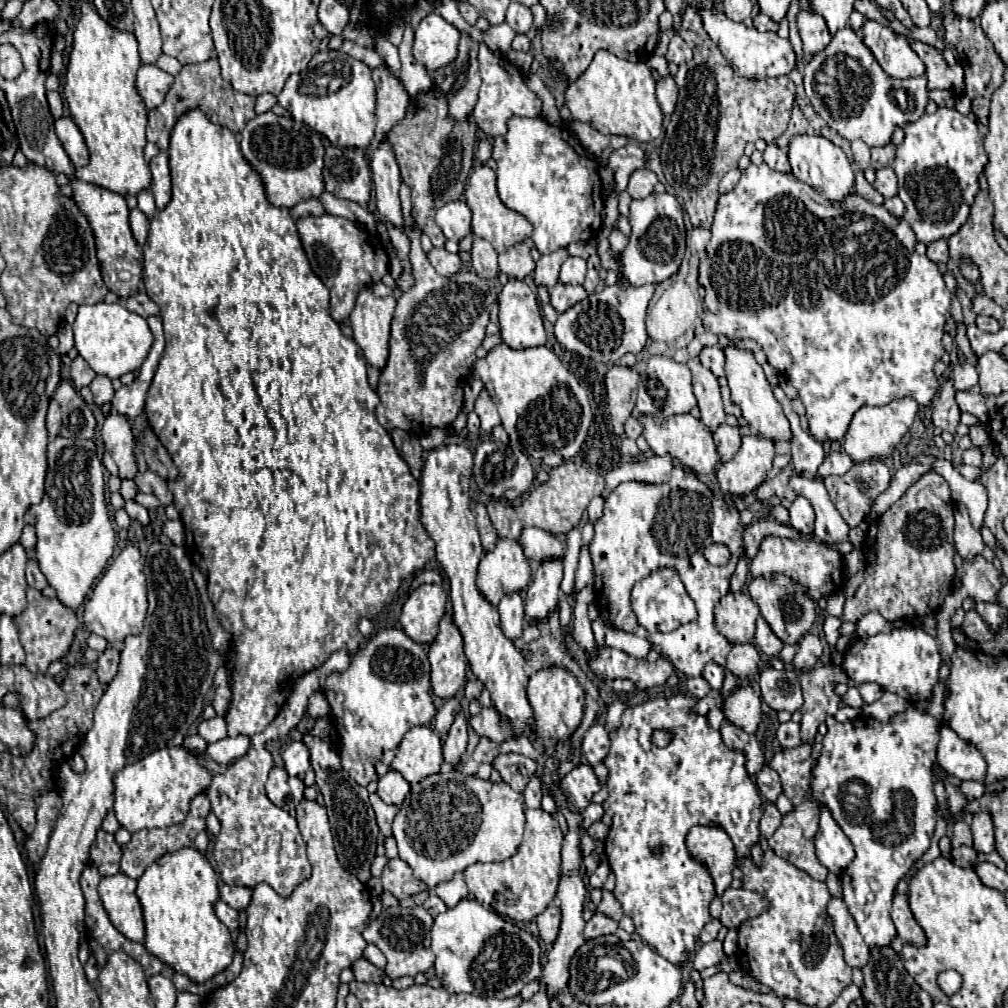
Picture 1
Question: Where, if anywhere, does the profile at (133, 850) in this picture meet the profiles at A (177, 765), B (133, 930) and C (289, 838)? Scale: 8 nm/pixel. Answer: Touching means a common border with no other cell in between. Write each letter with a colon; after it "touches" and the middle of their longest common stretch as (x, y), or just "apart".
A: touches (175, 823)
B: touches (127, 875)
C: touches (209, 800)

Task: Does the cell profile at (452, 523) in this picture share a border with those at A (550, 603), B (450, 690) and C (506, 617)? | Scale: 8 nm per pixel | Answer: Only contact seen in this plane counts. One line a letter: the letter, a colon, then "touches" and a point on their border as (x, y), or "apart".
A: apart
B: touches (461, 637)
C: touches (501, 627)

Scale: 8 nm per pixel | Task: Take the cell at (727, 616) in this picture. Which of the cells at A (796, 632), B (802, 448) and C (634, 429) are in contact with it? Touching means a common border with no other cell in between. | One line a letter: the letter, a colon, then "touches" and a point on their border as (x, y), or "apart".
A: touches (754, 602)
B: apart
C: apart

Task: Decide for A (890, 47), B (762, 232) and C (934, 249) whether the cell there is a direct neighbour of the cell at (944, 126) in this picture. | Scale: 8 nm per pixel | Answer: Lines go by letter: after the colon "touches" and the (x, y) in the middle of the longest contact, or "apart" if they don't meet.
A: apart
B: touches (910, 227)
C: touches (937, 239)

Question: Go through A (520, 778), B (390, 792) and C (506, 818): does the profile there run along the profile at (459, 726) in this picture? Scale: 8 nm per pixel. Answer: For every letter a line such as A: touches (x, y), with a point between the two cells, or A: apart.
A: apart
B: apart
C: touches (451, 767)

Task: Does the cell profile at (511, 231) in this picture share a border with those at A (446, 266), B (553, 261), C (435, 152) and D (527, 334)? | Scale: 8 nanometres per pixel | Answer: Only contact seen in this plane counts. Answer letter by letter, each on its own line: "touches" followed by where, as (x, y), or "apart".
A: apart
B: apart
C: touches (465, 183)
D: apart

